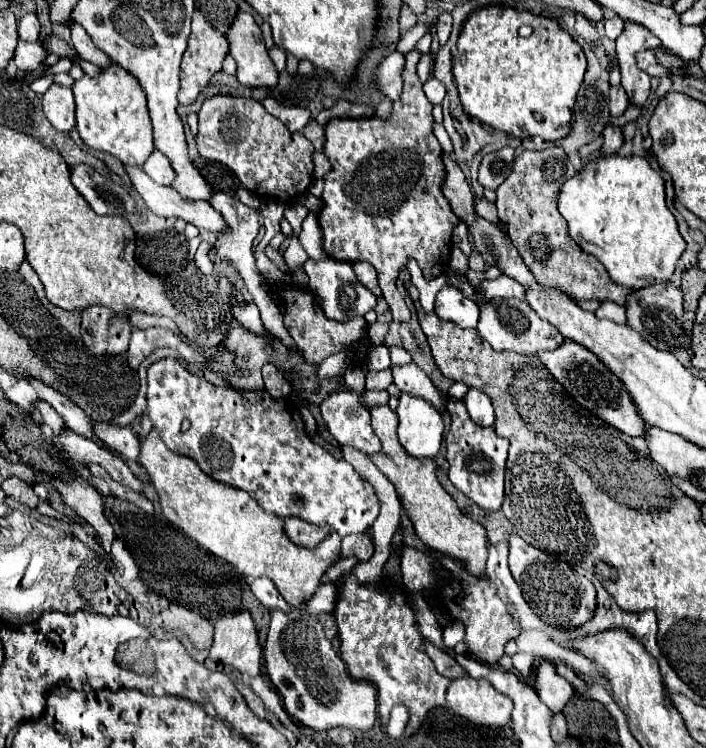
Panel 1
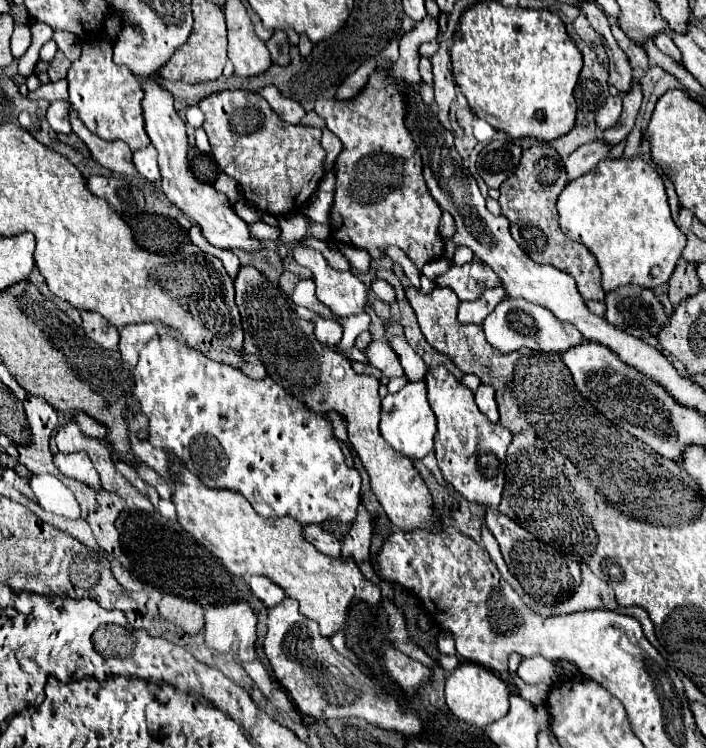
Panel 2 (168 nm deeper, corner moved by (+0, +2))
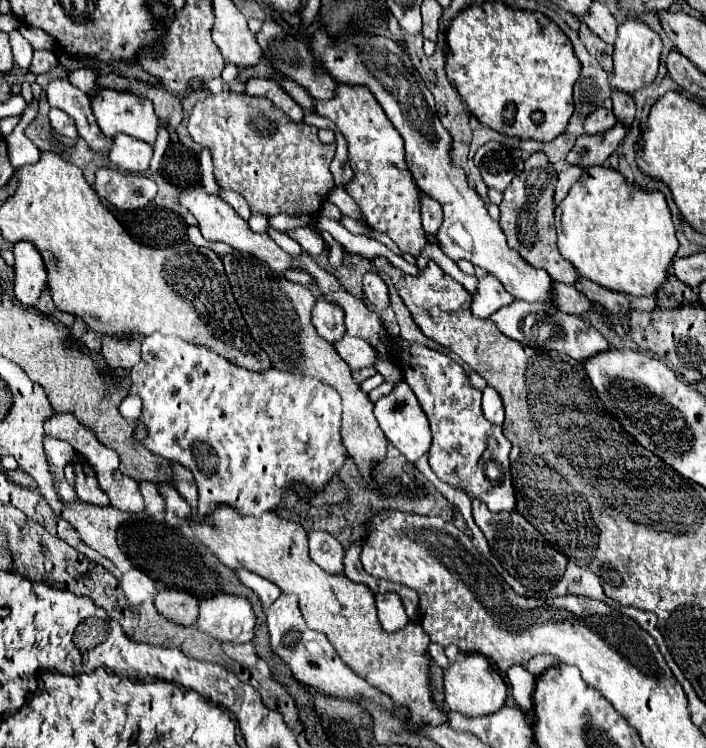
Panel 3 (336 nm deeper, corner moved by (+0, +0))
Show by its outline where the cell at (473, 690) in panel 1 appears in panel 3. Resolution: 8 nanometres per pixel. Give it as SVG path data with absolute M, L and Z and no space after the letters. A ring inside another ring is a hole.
M465 654L461 660L451 664L445 670L445 704L449 710L459 712L463 716L489 716L505 706L507 686L499 672L485 660L485 656Z

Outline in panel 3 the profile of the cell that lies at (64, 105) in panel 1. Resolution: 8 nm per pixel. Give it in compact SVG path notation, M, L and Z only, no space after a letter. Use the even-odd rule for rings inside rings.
M51 108L49 112L49 120L51 120L51 130L61 134L61 136L67 136L67 138L77 138L77 128L73 124L73 118L57 108Z

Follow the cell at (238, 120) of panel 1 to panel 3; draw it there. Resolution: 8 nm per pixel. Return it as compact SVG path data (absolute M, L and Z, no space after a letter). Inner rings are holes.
M231 90L207 94L191 112L189 134L211 150L217 182L225 190L239 192L253 214L315 214L333 188L329 164L335 144L321 144L315 126L289 120L267 98Z

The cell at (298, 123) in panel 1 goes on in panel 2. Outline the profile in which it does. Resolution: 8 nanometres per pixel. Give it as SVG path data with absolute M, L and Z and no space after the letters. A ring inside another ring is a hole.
M263 86L259 90L259 94L269 102L269 106L289 124L299 124L301 118L305 116L305 110L299 102L293 102L289 98L285 98L275 86Z

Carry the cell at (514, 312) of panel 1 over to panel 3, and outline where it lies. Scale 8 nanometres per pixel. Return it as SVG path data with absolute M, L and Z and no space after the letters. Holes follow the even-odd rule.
M513 302L501 310L497 310L489 320L511 340L517 340L535 350L557 350L569 354L575 360L587 360L589 356L603 352L609 348L607 340L591 328L583 318L565 314L549 304L529 304L529 302Z

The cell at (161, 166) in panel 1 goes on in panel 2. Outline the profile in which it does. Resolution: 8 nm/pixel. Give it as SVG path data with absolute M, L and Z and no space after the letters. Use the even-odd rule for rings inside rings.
M155 146L135 150L133 152L133 164L137 166L139 174L143 174L147 180L153 180L153 182L159 184L161 174L159 174L159 166L157 166L157 150L155 150Z

